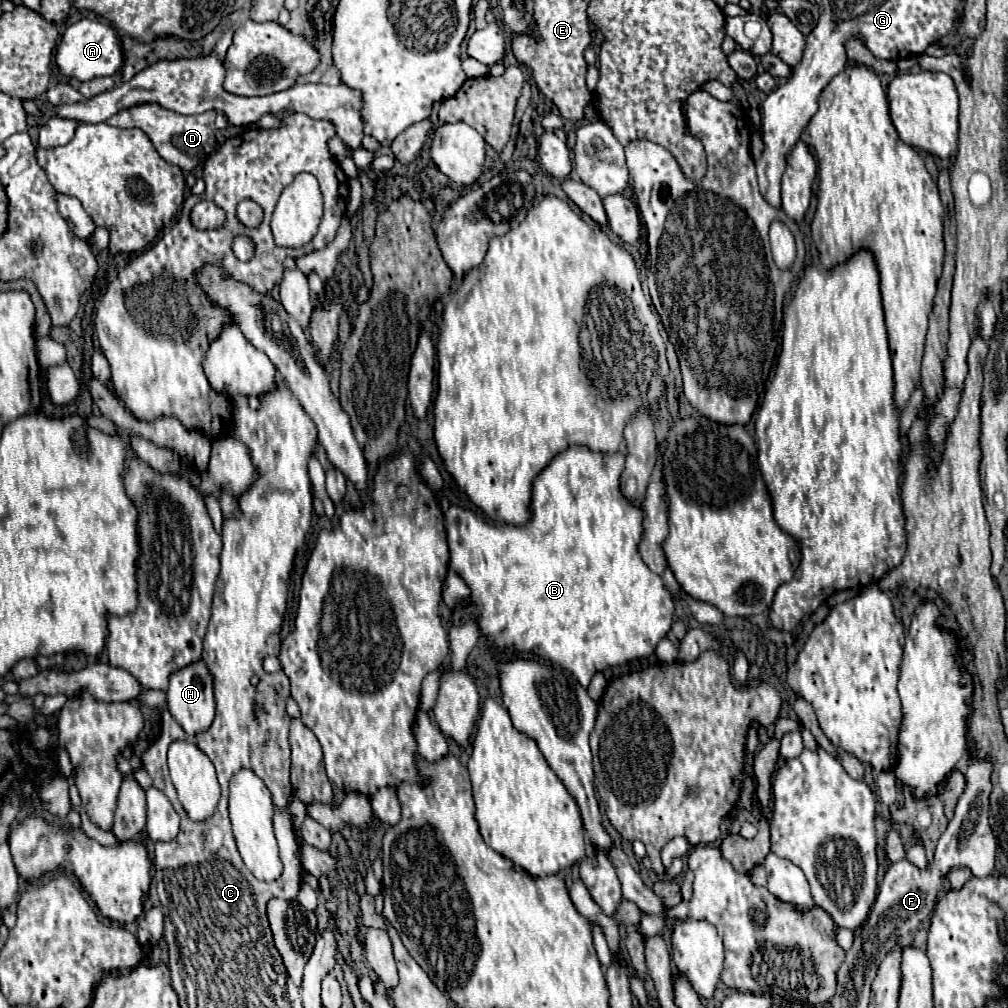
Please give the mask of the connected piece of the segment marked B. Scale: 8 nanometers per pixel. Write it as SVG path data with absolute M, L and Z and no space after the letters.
M571 446L565 452L557 454L551 464L535 478L533 484L533 520L527 522L525 526L491 526L487 522L483 522L475 512L471 510L463 510L459 506L451 506L449 512L445 514L445 528L447 528L447 540L451 546L451 566L455 568L455 572L467 582L467 586L471 588L471 600L473 606L479 612L479 626L481 632L487 636L487 642L497 644L497 646L513 646L519 652L537 652L539 656L563 666L565 670L569 670L583 688L589 686L595 670L601 672L609 666L617 666L617 664L625 664L637 658L647 658L649 654L655 652L657 644L661 638L667 636L671 624L673 624L673 614L675 614L675 602L673 602L673 594L665 588L665 582L661 576L653 574L647 564L643 562L641 554L639 554L639 544L643 540L643 520L645 520L645 512L641 506L633 504L631 498L625 498L621 494L619 488L619 478L621 478L621 468L625 468L625 452L617 452L613 456L591 456L587 448L579 448L579 446Z

